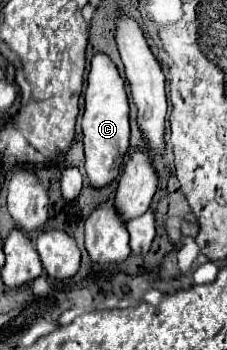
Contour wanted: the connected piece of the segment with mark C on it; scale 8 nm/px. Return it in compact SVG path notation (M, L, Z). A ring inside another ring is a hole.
M97 52L91 60L91 70L85 88L85 114L83 114L83 144L85 144L85 170L91 186L103 188L117 174L129 148L129 102L125 82L119 76L113 60Z

